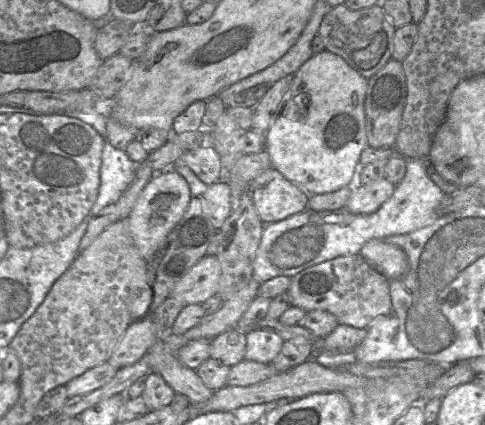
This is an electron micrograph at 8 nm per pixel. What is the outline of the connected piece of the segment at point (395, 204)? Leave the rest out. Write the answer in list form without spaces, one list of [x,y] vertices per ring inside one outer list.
[[[406,159],[405,177],[396,185],[391,197],[374,213],[353,214],[345,208],[335,211],[306,209],[284,220],[266,224],[256,251],[252,278],[262,284],[278,276],[293,277],[319,263],[358,254],[370,239],[407,234],[435,223],[445,194],[428,176],[427,159]]]

